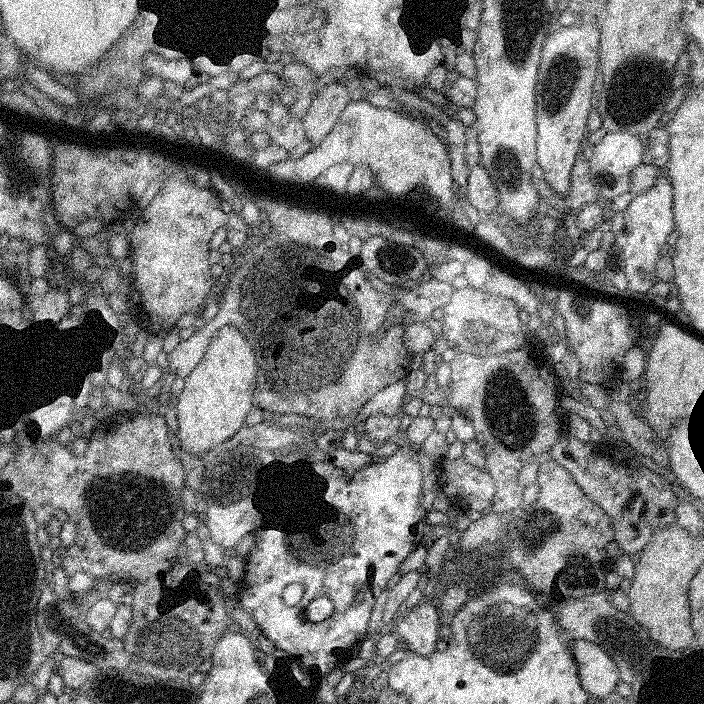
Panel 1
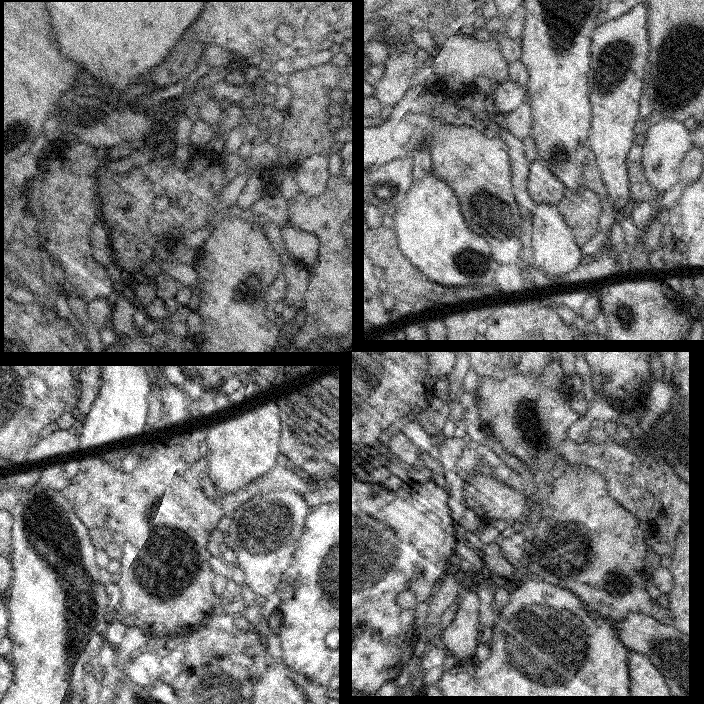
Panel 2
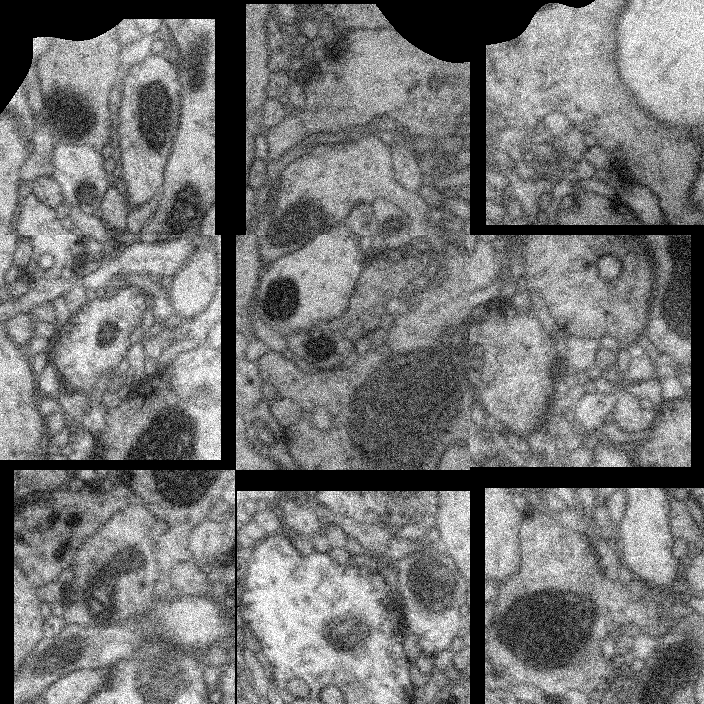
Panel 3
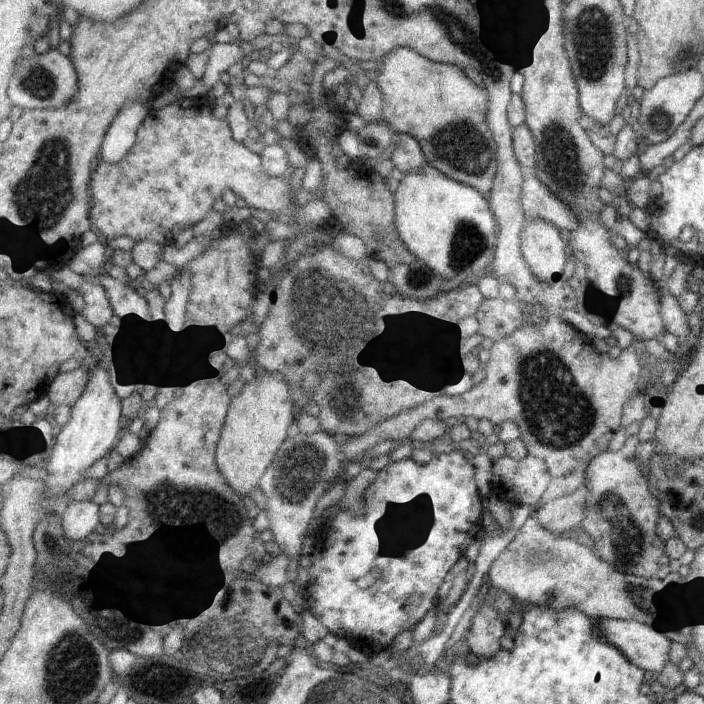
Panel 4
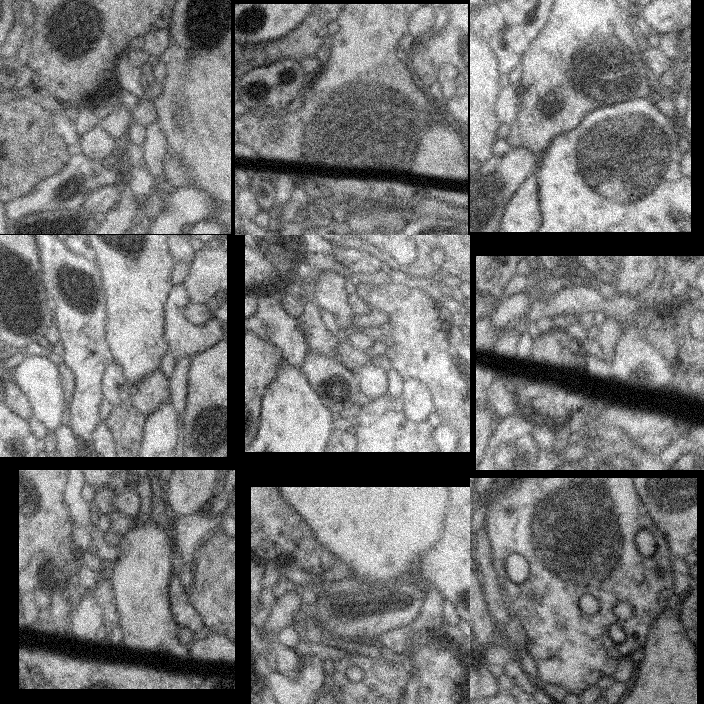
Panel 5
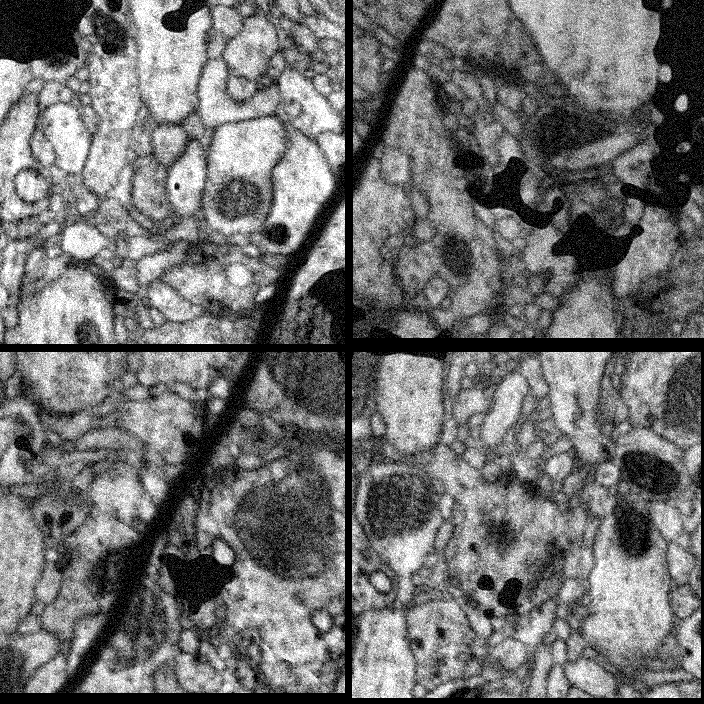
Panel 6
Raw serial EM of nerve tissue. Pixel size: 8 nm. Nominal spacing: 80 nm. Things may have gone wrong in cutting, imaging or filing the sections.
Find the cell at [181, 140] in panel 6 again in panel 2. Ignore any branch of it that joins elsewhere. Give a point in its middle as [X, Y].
[542, 186]

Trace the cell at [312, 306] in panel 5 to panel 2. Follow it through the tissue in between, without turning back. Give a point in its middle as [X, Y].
[478, 170]

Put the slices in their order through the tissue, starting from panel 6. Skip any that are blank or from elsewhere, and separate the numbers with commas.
6, 5, 2, 1, 3, 4

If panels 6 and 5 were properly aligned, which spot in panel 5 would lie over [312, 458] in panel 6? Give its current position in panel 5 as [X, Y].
[363, 224]

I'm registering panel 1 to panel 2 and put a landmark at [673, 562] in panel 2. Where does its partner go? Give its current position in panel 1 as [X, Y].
[636, 553]

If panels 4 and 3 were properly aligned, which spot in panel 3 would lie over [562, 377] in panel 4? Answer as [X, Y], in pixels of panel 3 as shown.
[157, 424]

